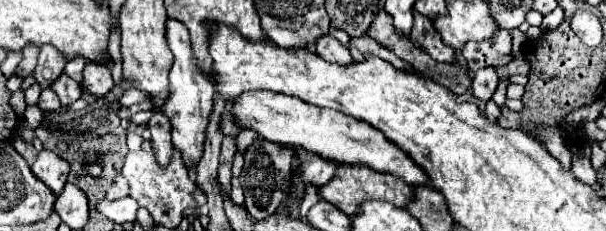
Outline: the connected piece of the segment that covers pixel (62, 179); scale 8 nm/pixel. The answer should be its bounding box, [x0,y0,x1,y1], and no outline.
[30,149,70,195]

